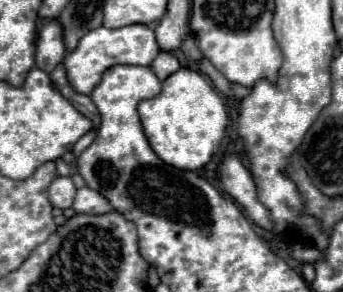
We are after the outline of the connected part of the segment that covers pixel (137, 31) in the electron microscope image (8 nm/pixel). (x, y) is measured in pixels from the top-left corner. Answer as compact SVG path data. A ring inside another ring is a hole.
M129 24L129 26L117 28L117 30L109 30L109 28L101 26L97 30L91 30L89 34L85 34L81 38L79 46L75 48L75 52L65 56L67 78L79 94L91 94L93 86L97 86L97 82L101 82L101 74L109 66L117 66L117 64L151 66L151 62L155 60L157 54L159 54L159 46L155 40L155 32L149 26Z

